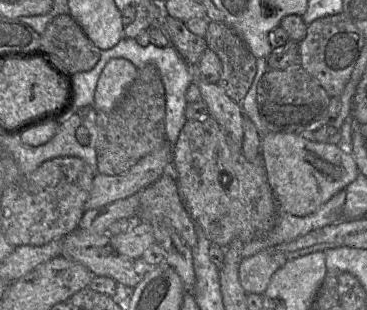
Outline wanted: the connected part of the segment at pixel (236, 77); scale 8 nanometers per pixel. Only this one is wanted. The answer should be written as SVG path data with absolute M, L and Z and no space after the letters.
M209 21L204 36L208 49L212 50L222 63L221 76L217 82L224 92L235 102L240 103L247 94L256 74L256 58L240 35L227 23Z

